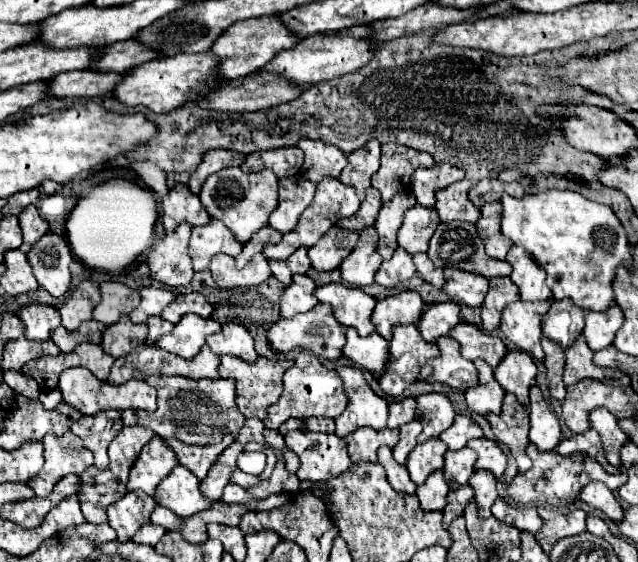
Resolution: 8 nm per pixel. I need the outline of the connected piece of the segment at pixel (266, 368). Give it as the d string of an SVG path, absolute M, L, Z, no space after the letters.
M223 355L219 357L221 365L219 365L219 375L225 379L233 379L235 381L235 395L237 395L237 409L239 413L249 419L249 417L265 417L265 409L275 403L279 399L279 395L283 393L283 373L293 365L293 361L283 359L283 361L273 361L267 357L259 357L255 363L245 363L241 359L235 359L231 355Z

